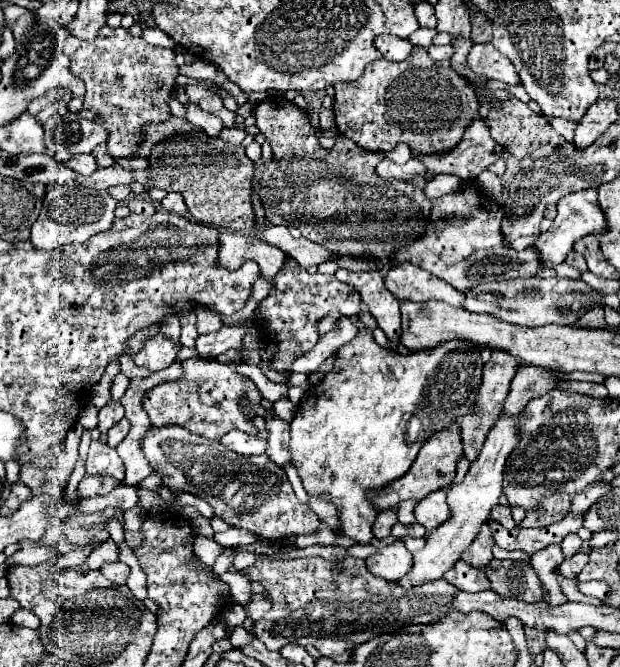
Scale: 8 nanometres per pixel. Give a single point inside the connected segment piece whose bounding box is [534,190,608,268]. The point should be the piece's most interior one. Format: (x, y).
(579, 214)

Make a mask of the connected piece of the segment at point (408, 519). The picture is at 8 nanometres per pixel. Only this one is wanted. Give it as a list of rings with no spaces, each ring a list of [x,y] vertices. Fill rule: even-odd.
[[[400,502],[400,506],[398,506],[398,520],[402,524],[414,524],[416,522],[414,520],[414,506],[416,506],[416,502]]]

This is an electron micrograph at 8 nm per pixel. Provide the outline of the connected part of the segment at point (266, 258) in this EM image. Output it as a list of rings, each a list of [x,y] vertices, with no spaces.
[[[224,232],[220,236],[220,264],[228,270],[236,270],[244,260],[254,260],[260,264],[262,276],[276,276],[286,262],[282,248],[272,246],[264,240],[254,240],[252,236],[242,236],[234,232]]]

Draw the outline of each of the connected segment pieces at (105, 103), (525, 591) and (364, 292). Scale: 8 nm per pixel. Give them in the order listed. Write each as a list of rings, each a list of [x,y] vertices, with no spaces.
[[[108,26],[100,30],[94,42],[68,36],[62,48],[70,56],[72,74],[86,84],[80,110],[82,118],[94,120],[110,132],[106,146],[114,158],[136,158],[140,144],[144,142],[142,128],[172,118],[168,102],[172,100],[176,78],[180,74],[174,62],[174,50],[152,46],[142,38],[134,38],[124,28]]]
[[[492,560],[486,568],[486,576],[492,582],[492,590],[502,596],[524,602],[544,602],[546,590],[542,588],[534,568],[526,562]]]
[[[338,268],[336,278],[354,286],[378,326],[388,336],[388,348],[396,352],[400,346],[400,302],[386,290],[382,272],[350,272]]]

